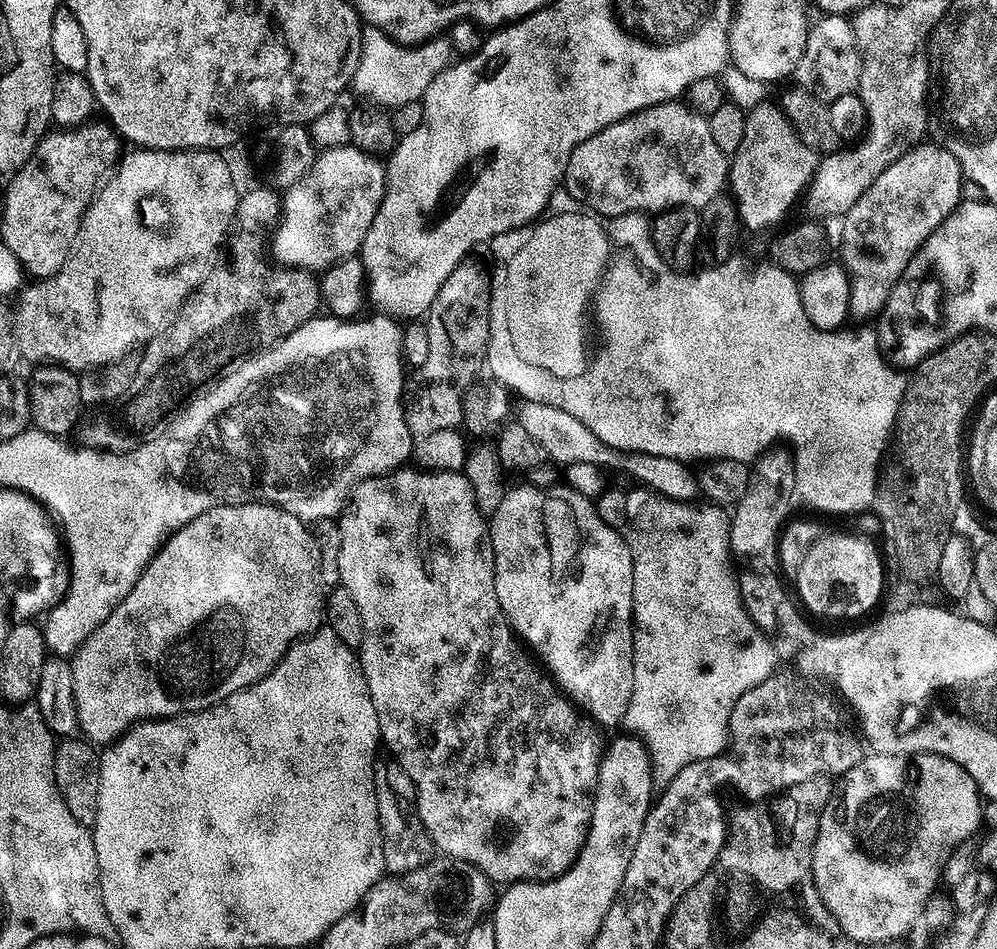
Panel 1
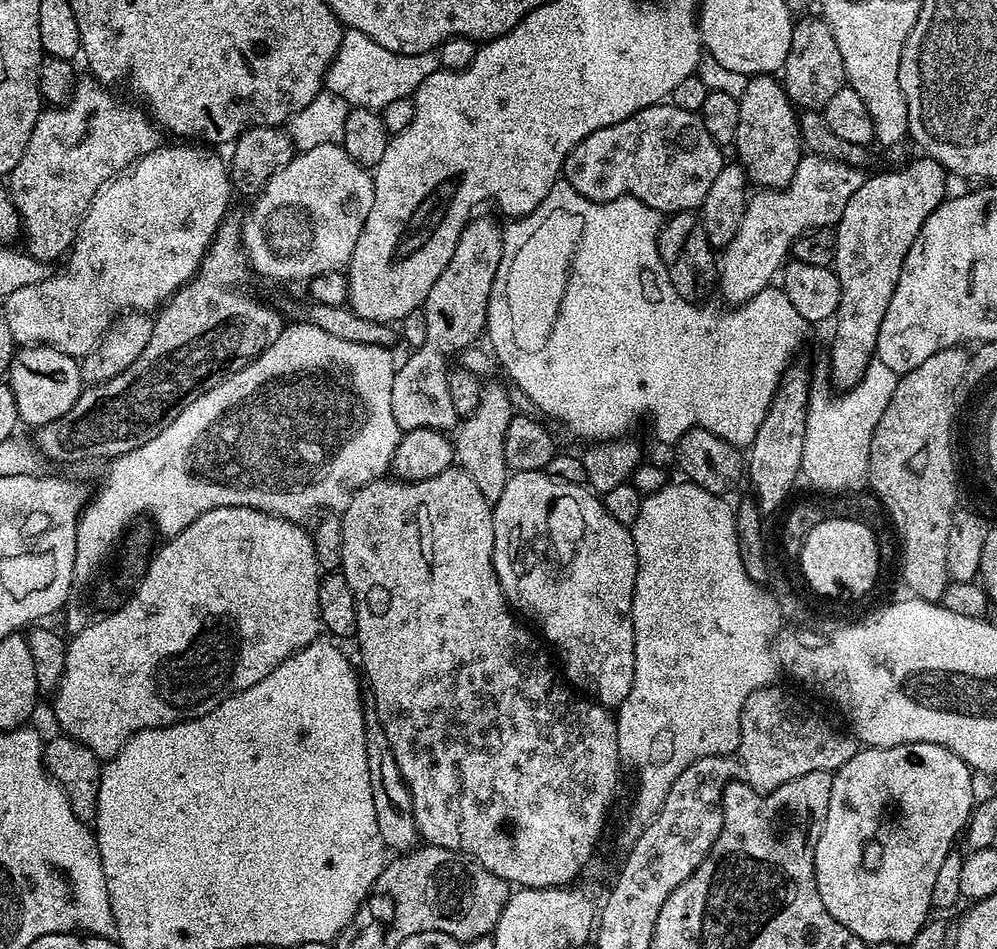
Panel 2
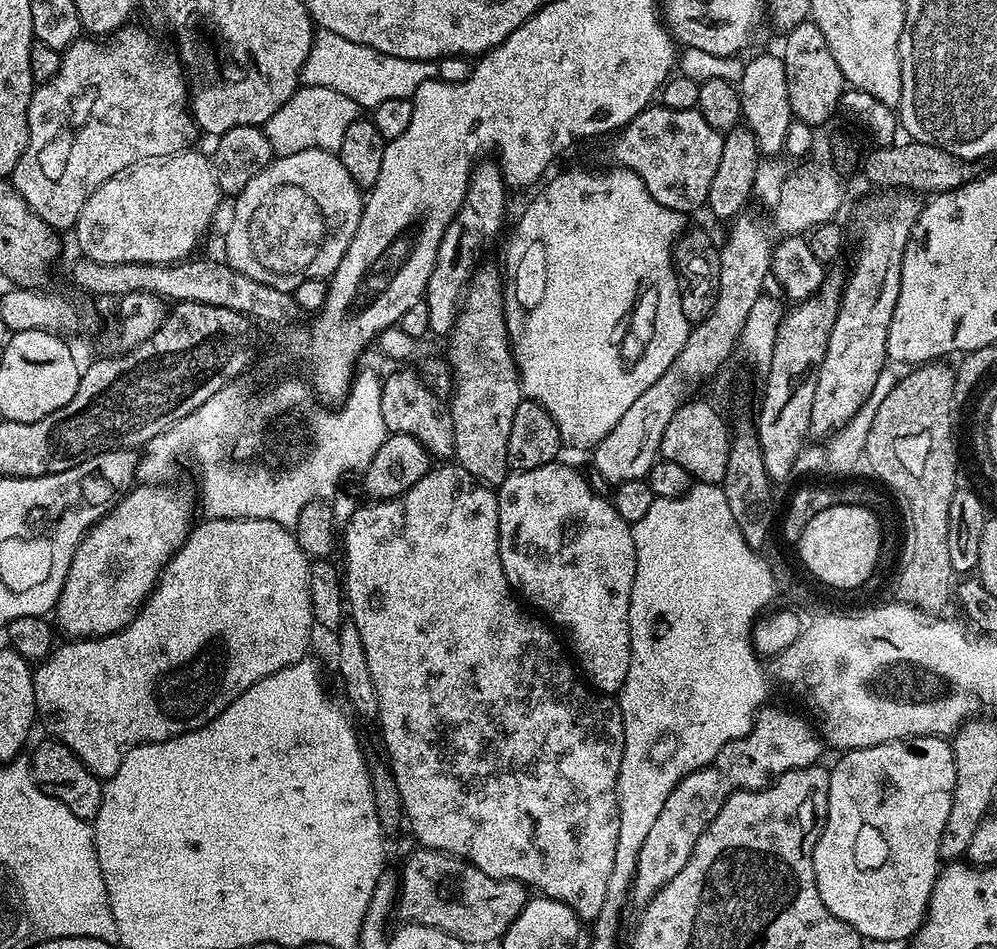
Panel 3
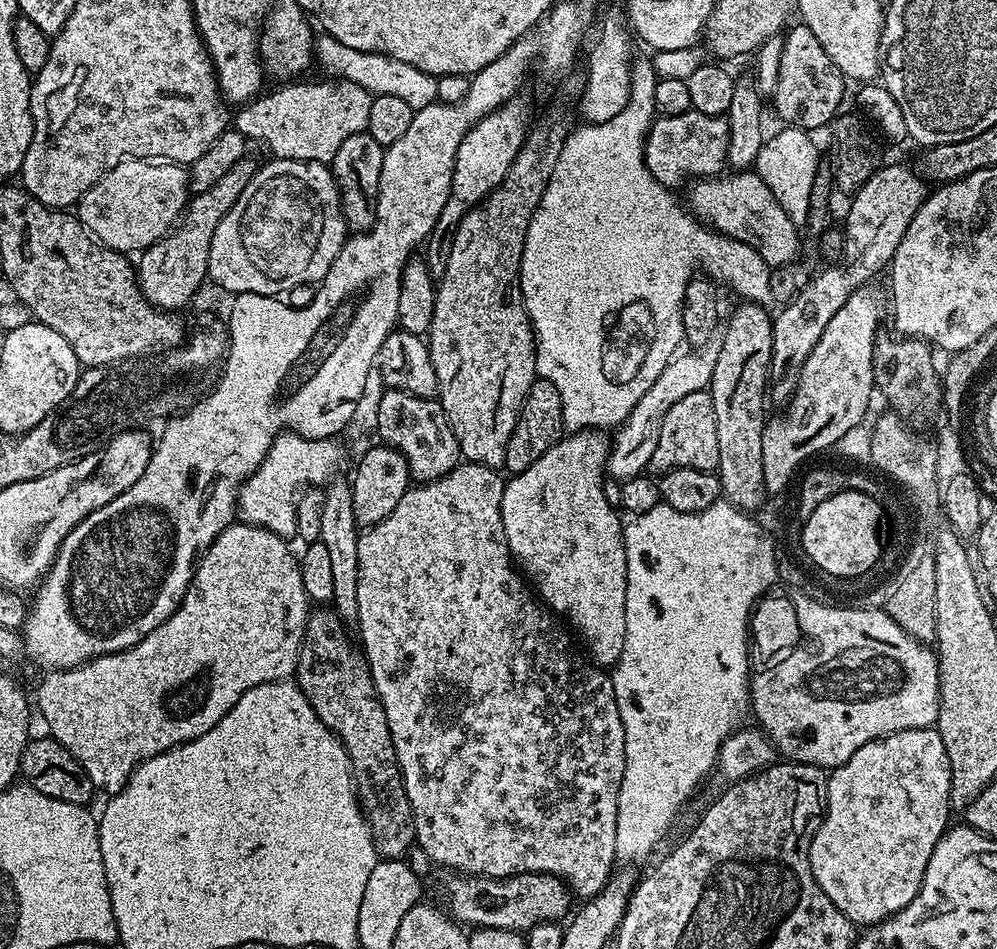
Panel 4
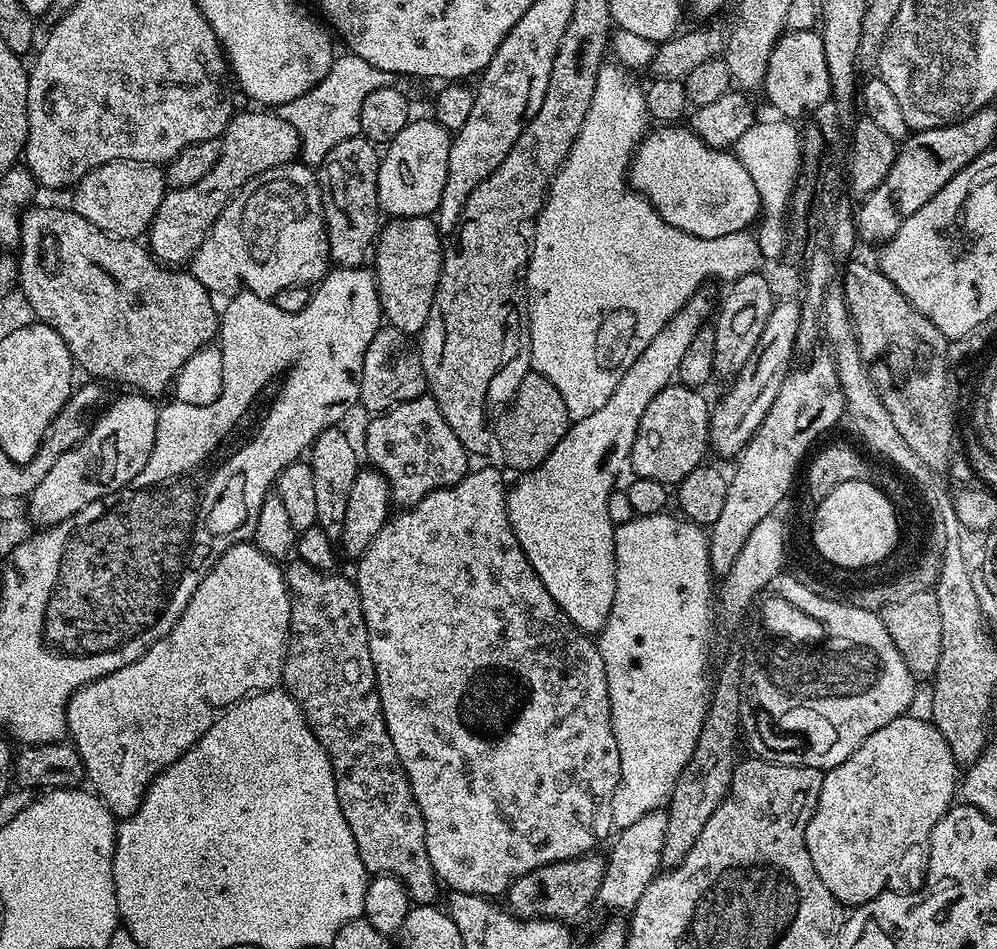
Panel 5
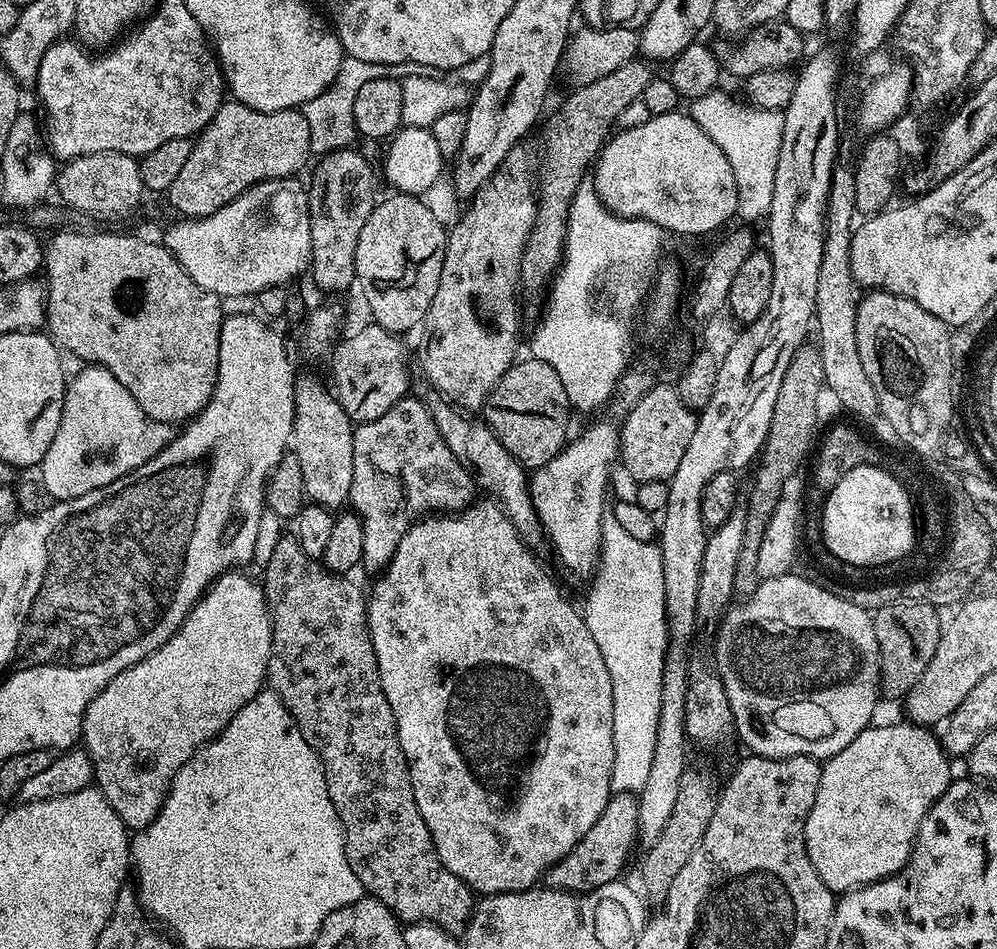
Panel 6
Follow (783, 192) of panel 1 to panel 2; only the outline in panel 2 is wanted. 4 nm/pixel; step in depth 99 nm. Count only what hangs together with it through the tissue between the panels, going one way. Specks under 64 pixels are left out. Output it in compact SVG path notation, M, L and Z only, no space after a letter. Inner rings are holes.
M765 74L751 77L745 92L738 97L740 109L738 110L738 134L734 151L737 152L738 163L744 168L745 174L753 185L764 190L785 188L794 176L794 170L798 166L802 155L802 141L798 135L798 112L791 100L783 83L775 75Z

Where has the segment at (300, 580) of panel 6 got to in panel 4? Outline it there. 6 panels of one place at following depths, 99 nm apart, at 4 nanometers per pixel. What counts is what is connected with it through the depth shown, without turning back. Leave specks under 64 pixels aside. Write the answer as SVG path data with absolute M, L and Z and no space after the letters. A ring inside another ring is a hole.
M320 606L309 615L304 631L302 650L298 654L298 666L294 682L306 694L314 714L342 742L346 754L352 763L352 783L356 785L356 798L364 812L364 820L370 826L372 841L376 847L377 857L386 860L399 860L407 857L407 852L416 844L416 827L410 798L406 798L406 786L398 766L398 754L390 738L390 726L386 722L386 710L376 693L372 681L372 672L364 659L363 651L348 637L349 629L335 611L328 606Z

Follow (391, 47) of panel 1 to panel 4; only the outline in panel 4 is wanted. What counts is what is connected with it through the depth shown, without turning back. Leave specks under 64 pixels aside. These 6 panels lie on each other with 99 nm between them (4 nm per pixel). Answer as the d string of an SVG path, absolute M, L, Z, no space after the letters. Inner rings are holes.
M327 34L321 37L314 44L314 60L318 68L320 64L325 77L357 83L372 96L391 94L394 98L402 98L402 102L406 102L406 106L413 110L439 101L438 79L426 74L426 70L418 70L418 66L410 66L410 62L398 62L398 58L390 58L377 52L363 52L350 46L342 46L342 42Z

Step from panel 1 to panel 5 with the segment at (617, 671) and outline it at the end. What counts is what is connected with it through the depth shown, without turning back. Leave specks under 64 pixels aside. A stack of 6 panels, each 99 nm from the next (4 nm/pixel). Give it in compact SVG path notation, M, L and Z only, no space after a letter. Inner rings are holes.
M707 291L695 292L691 298L670 318L670 322L642 350L642 354L630 370L618 382L618 390L610 396L610 402L602 406L602 410L594 410L590 418L575 421L569 427L567 434L550 450L550 454L536 468L523 473L516 485L511 485L507 493L508 521L518 538L520 548L526 554L530 566L538 574L542 586L558 602L558 606L571 618L573 624L585 634L599 633L606 618L610 614L610 606L614 602L616 589L616 555L614 554L615 527L606 510L606 502L617 487L616 479L620 471L626 468L632 455L634 438L638 434L638 422L650 406L650 402L668 384L677 379L680 363L690 342L694 342L694 334L709 323L714 312L714 300L707 296Z

